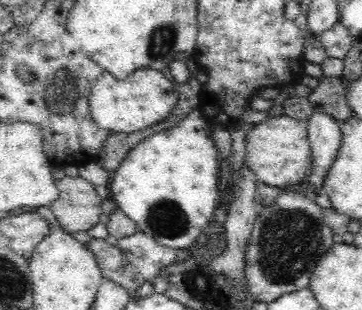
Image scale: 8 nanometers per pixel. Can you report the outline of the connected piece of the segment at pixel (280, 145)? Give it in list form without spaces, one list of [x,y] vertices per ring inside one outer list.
[[[282,114],[268,117],[247,133],[245,164],[255,173],[257,180],[272,187],[284,188],[290,184],[301,184],[309,176],[313,171],[313,159],[310,158],[307,127],[306,120]]]

